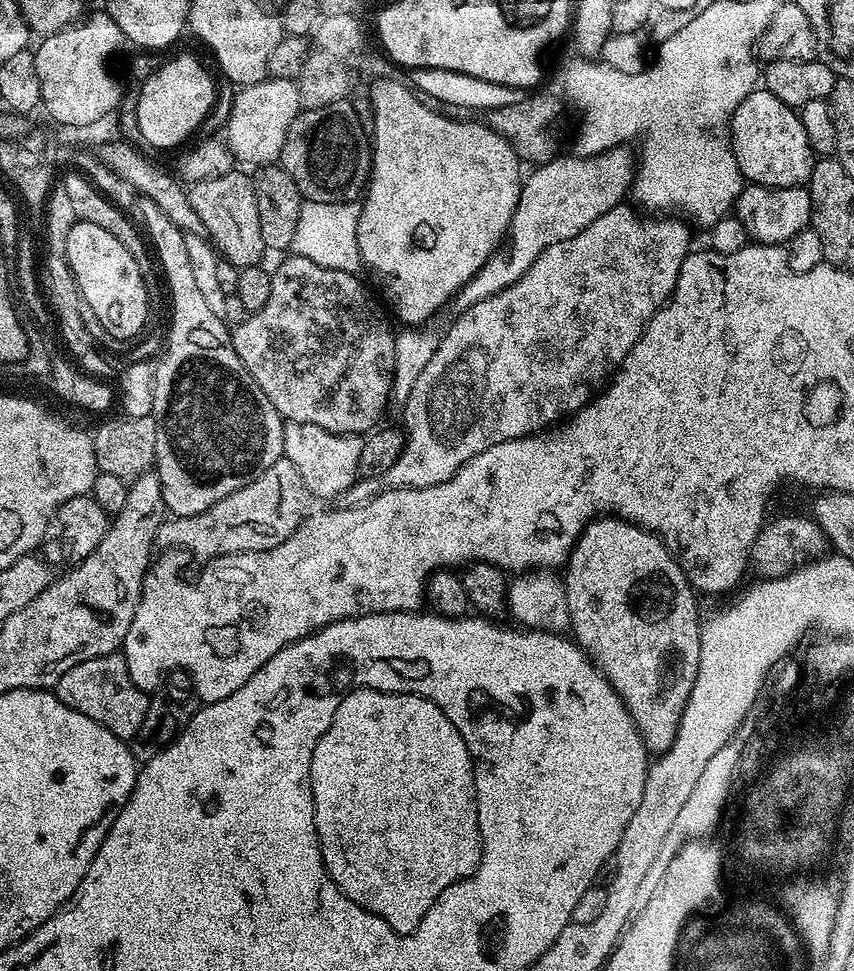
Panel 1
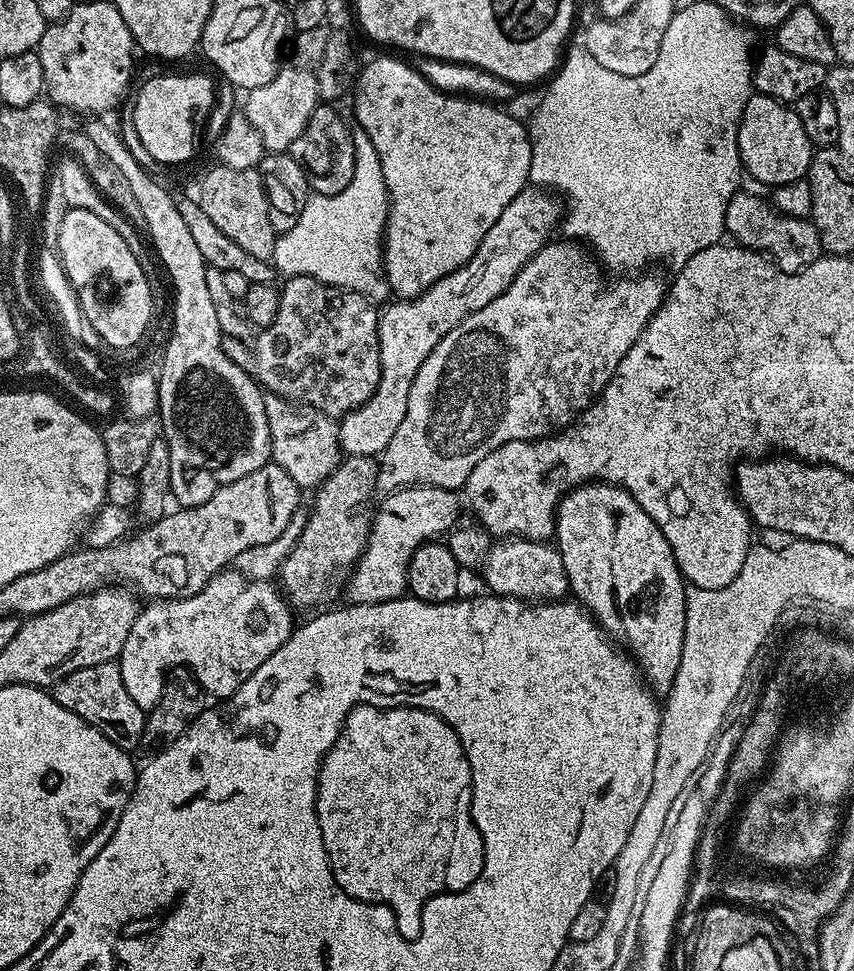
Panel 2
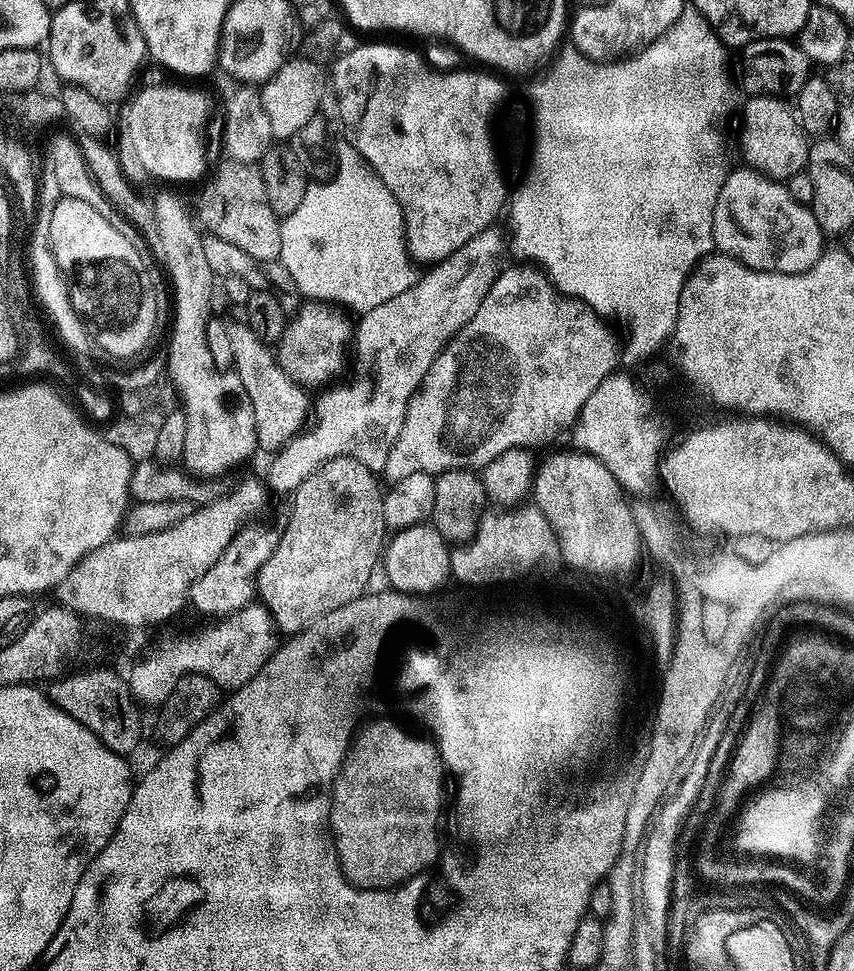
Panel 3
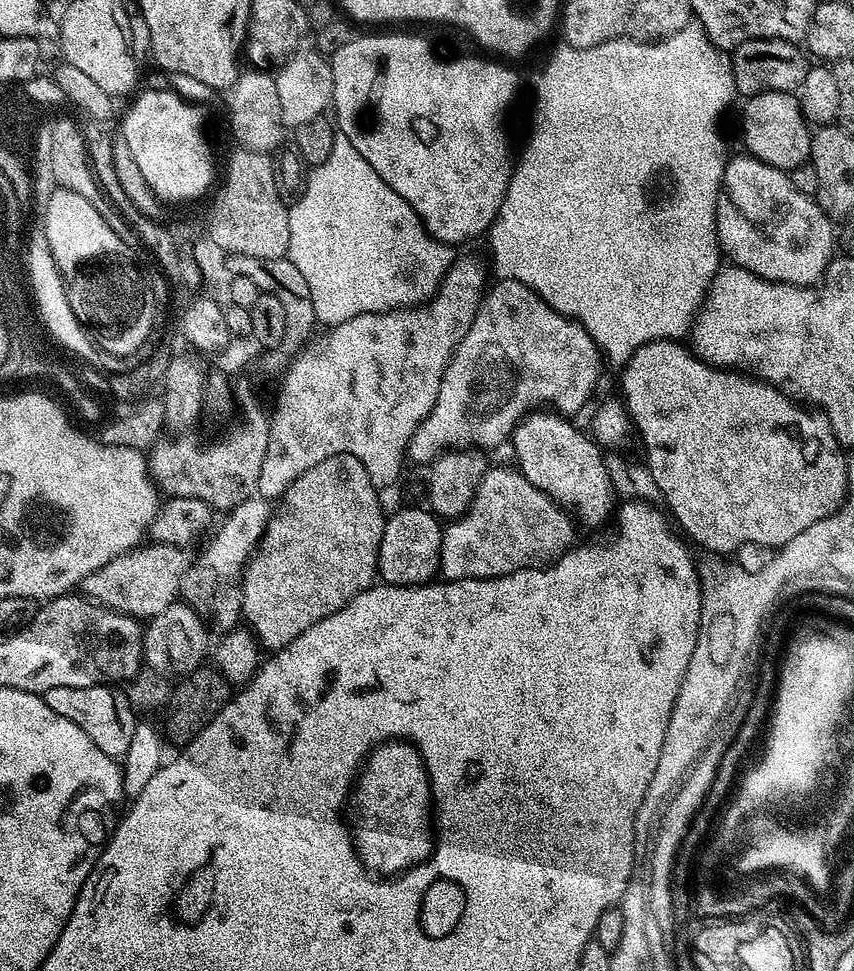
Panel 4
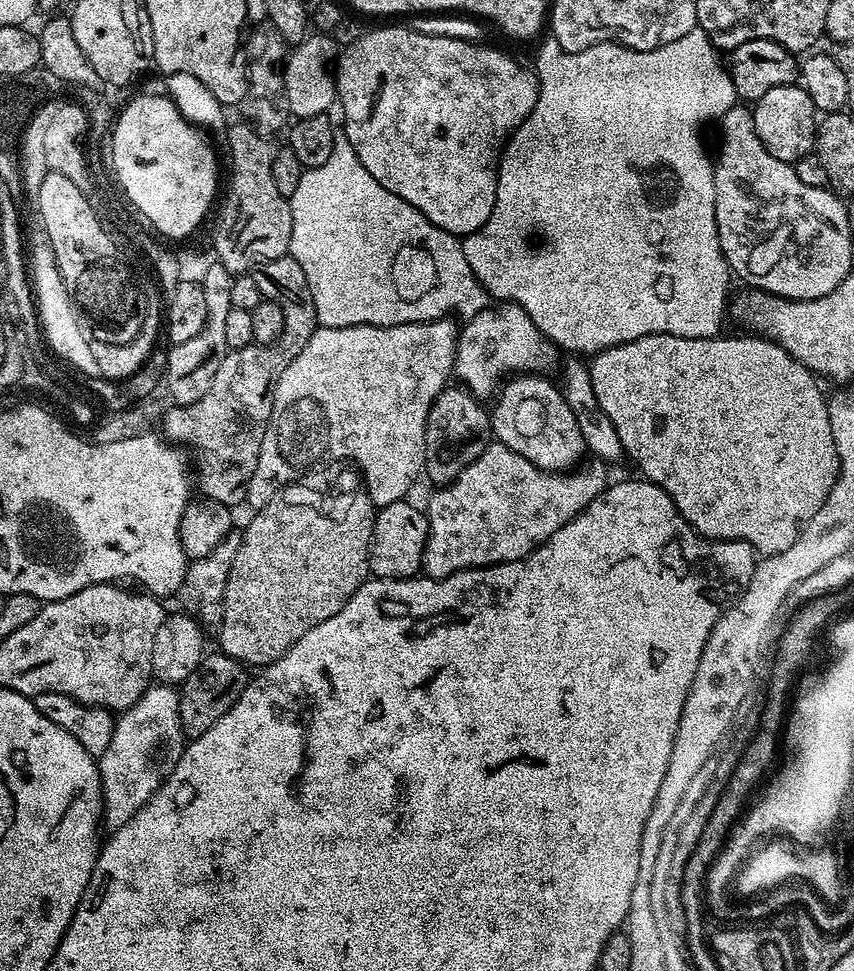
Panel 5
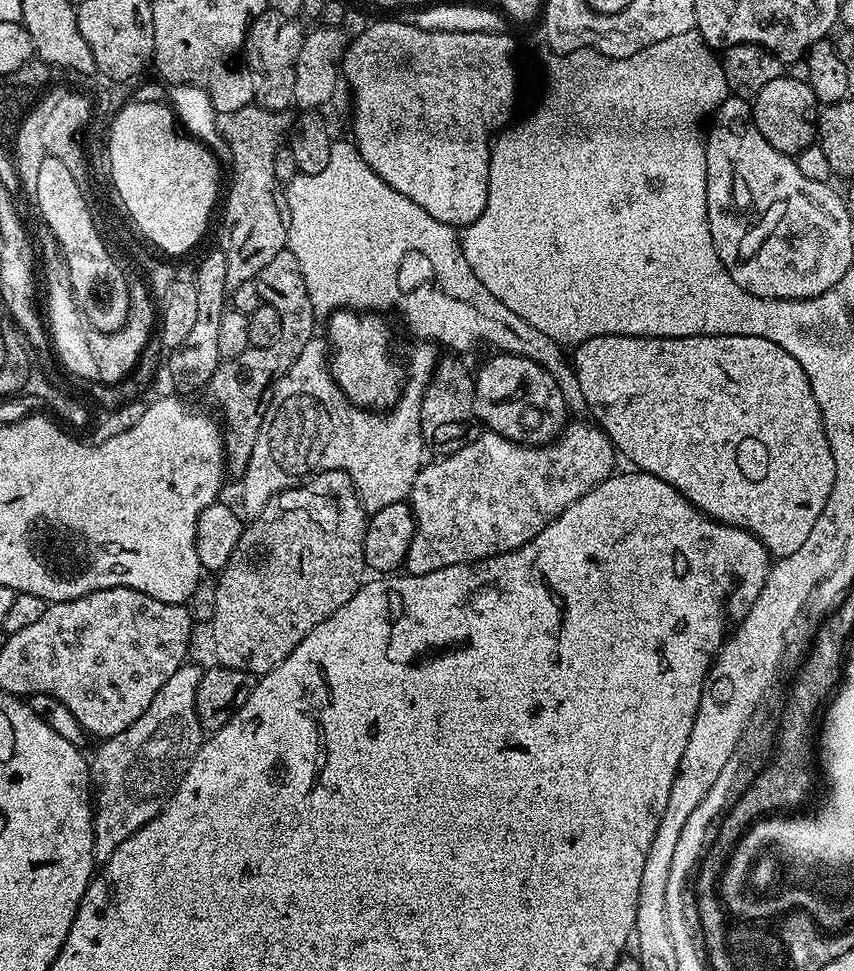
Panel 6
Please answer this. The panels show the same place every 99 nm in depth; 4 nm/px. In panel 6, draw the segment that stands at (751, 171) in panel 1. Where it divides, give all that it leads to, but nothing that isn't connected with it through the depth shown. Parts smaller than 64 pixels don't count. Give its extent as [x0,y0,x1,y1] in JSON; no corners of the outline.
[752,74,818,158]

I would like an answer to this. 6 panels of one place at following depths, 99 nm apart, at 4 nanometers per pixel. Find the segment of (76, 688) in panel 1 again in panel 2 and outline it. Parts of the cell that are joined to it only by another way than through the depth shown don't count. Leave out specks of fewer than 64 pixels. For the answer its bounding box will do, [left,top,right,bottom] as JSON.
[50,661,146,750]

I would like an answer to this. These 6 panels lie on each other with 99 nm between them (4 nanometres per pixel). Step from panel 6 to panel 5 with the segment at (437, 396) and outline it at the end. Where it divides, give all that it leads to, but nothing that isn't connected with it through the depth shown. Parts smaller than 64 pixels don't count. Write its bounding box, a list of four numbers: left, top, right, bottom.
[425,384,491,487]

